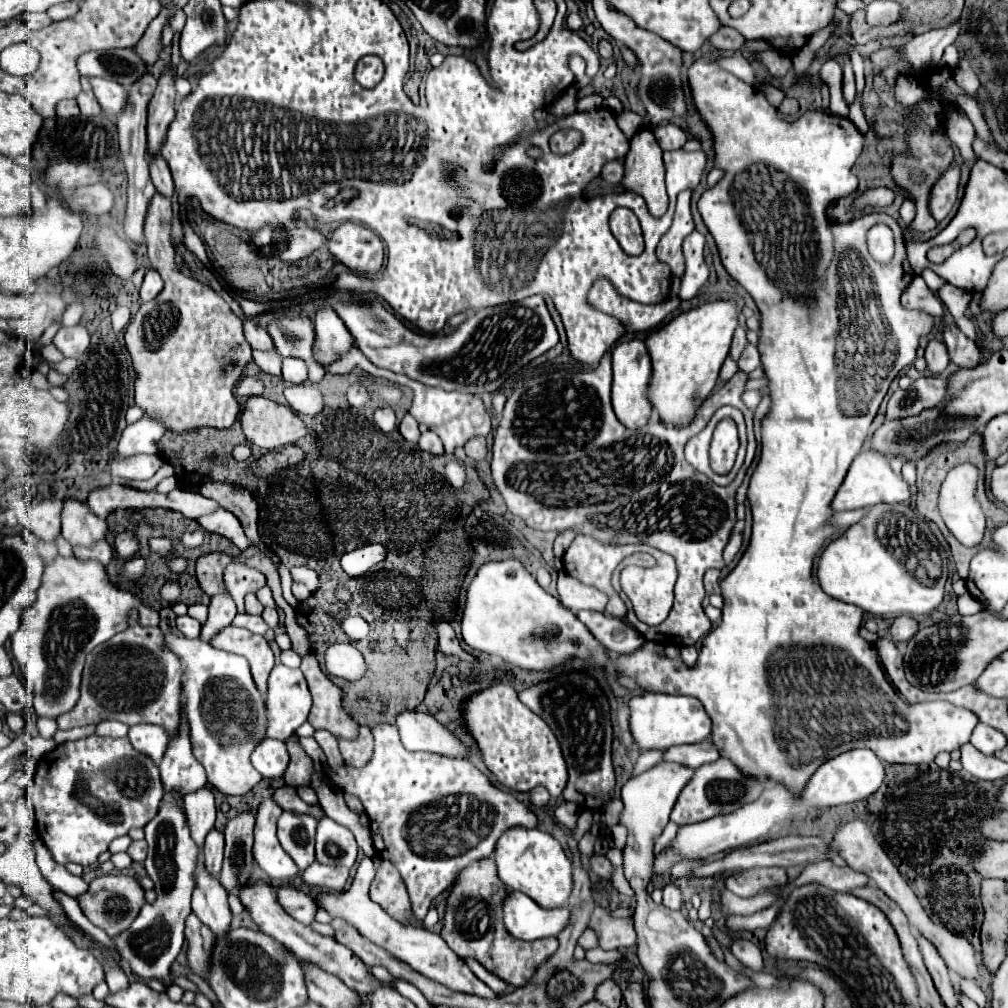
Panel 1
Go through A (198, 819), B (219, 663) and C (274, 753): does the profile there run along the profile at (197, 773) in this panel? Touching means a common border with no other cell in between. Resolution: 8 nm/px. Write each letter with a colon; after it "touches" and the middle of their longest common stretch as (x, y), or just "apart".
A: touches (195, 789)
B: touches (191, 743)
C: apart

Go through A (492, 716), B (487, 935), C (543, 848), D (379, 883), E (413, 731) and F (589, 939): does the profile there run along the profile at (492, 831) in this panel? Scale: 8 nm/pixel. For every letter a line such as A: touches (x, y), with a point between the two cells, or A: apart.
A: touches (504, 788)
B: touches (468, 865)
C: touches (509, 829)
D: touches (403, 880)
E: touches (422, 750)
F: apart

